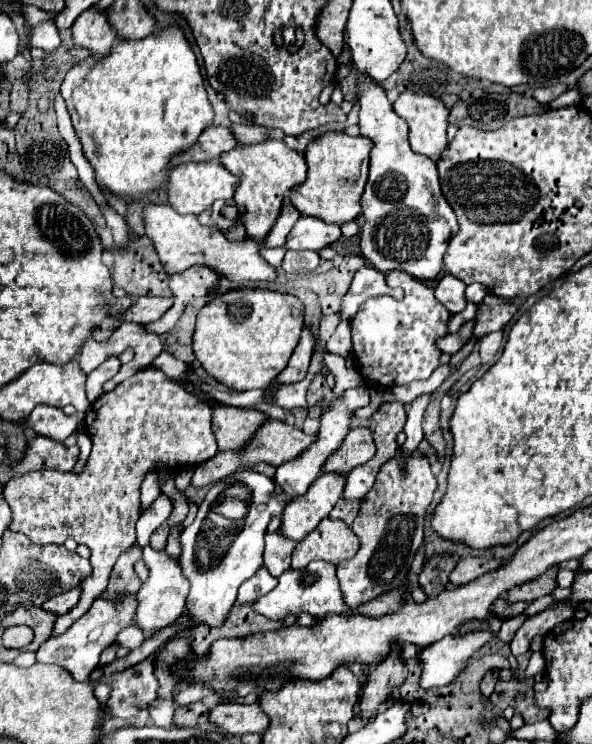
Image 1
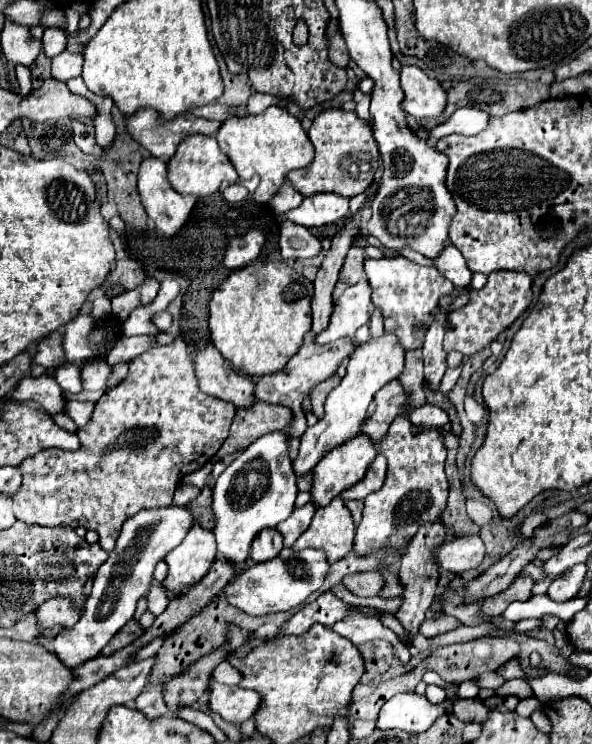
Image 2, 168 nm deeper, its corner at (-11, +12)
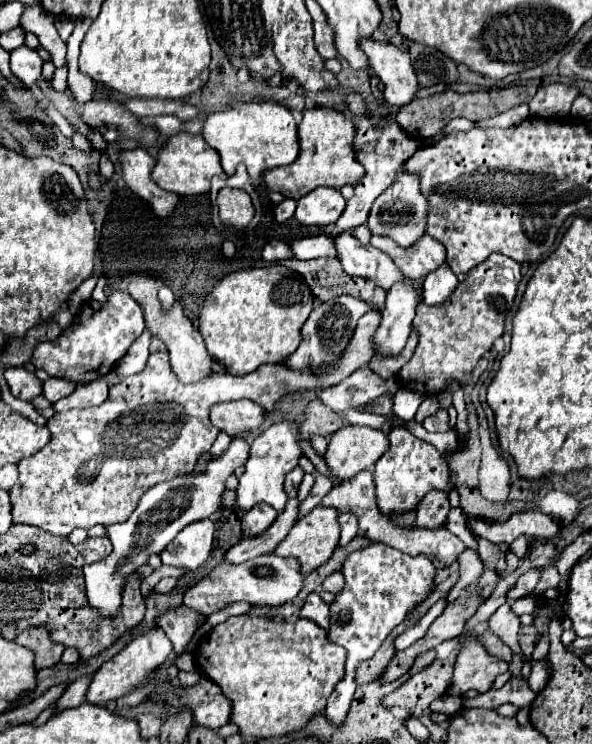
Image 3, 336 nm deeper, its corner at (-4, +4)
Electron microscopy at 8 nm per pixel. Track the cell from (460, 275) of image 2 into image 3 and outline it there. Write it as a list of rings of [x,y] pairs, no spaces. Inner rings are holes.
[[[427,234],[421,240],[417,240],[411,248],[399,248],[387,236],[373,236],[371,244],[381,252],[389,254],[393,262],[401,268],[401,272],[415,280],[423,280],[429,272],[437,270],[437,266],[447,262],[445,246],[441,246]]]

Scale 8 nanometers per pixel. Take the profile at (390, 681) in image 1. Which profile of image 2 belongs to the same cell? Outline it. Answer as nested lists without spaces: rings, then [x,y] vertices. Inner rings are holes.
[[[438,518],[438,520],[434,520],[434,522],[424,522],[420,528],[418,528],[418,532],[416,532],[416,536],[410,540],[410,546],[406,548],[406,554],[402,556],[402,564],[400,564],[400,580],[404,580],[404,604],[402,604],[402,608],[398,610],[398,614],[396,614],[396,618],[400,620],[400,624],[408,630],[408,632],[412,632],[412,634],[416,634],[418,632],[418,626],[422,624],[422,620],[426,618],[426,610],[430,608],[430,604],[432,604],[432,600],[434,600],[434,594],[436,594],[436,584],[438,584],[438,566],[432,562],[432,556],[434,556],[434,552],[436,552],[436,548],[444,542],[444,540],[448,540],[448,536],[450,536],[450,530],[442,524],[442,520]]]

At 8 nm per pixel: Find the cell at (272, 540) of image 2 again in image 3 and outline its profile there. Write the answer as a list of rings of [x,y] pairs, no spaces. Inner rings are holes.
[[[261,504],[261,506],[245,512],[245,516],[243,516],[243,538],[261,536],[261,532],[265,532],[265,528],[269,528],[269,524],[273,524],[275,518],[277,518],[277,512],[267,504]]]

